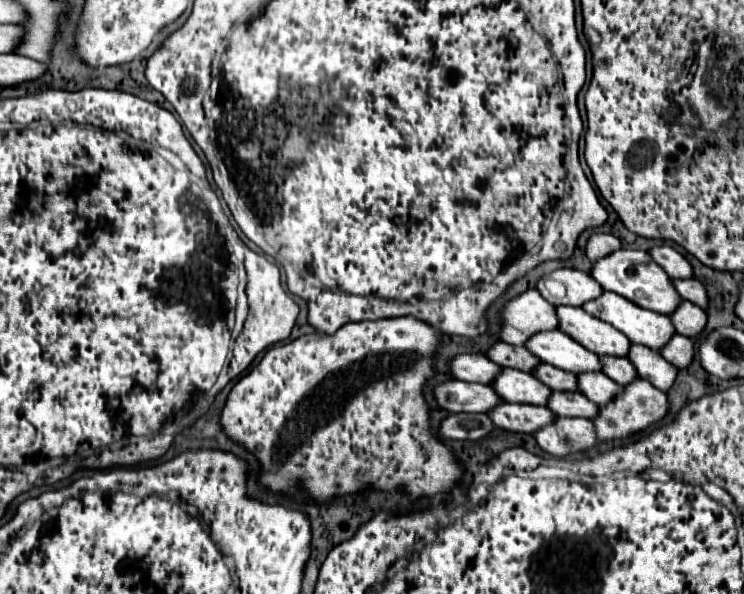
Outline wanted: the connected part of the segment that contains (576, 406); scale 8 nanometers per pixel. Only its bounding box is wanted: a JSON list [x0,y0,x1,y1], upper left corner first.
[547,392,599,418]

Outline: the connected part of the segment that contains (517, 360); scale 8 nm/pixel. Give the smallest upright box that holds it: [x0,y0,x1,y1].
[487,342,541,374]

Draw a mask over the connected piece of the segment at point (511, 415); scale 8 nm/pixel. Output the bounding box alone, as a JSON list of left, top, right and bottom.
[487,402,557,434]

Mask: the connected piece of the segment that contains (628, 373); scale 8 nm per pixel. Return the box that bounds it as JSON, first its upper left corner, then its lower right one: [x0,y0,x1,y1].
[601,356,639,386]

